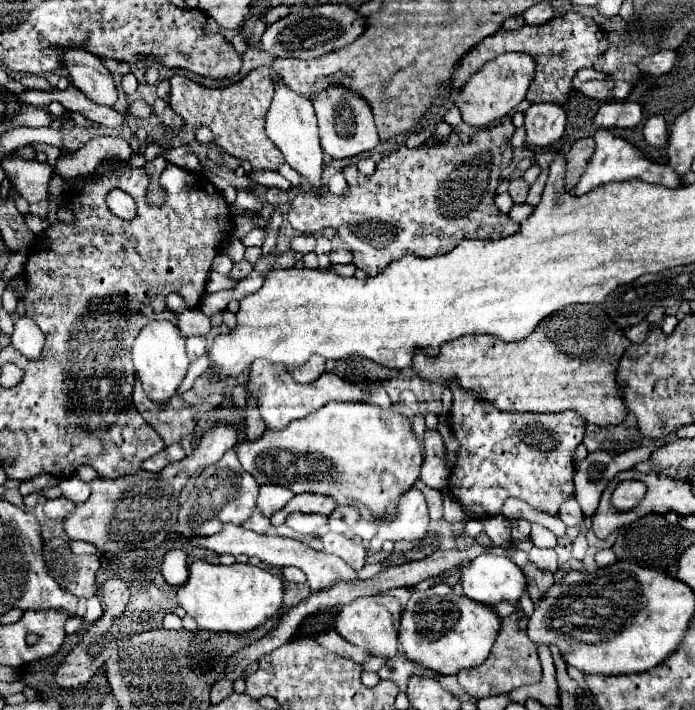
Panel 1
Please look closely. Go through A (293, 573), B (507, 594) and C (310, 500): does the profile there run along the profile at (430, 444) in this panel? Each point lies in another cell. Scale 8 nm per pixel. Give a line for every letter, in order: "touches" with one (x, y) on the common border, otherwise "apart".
A: apart
B: apart
C: apart

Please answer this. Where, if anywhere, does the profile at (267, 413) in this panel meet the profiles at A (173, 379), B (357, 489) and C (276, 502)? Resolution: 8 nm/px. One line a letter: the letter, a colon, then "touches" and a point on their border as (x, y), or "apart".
A: apart
B: touches (317, 410)
C: apart

